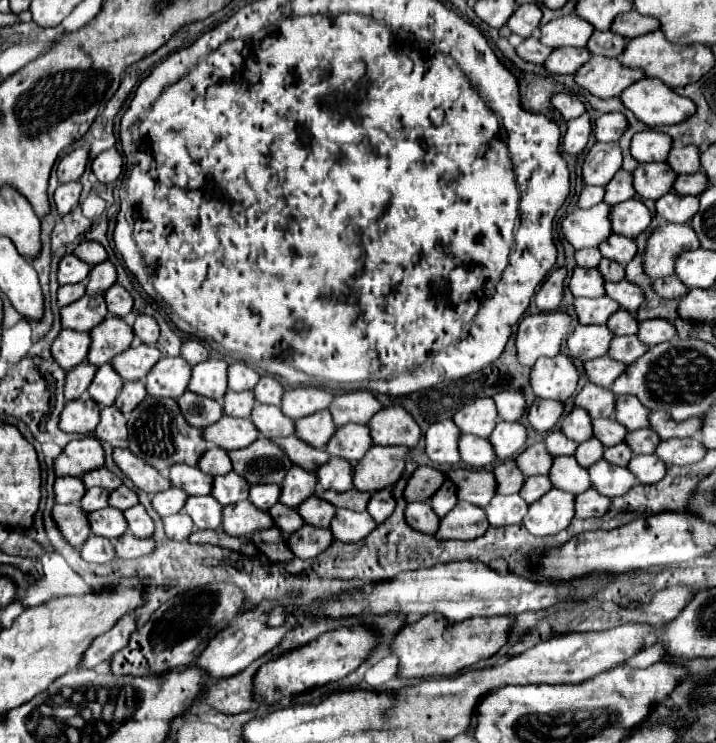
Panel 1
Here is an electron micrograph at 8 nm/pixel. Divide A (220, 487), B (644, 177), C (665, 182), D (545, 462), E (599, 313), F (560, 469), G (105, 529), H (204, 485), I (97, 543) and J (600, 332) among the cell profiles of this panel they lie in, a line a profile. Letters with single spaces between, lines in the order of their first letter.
A
B C
D
E
F
G
H
I
J

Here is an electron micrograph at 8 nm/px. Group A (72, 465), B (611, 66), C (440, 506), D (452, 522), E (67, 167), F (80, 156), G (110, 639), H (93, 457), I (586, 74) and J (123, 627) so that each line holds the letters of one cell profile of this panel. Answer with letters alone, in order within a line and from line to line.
A H
B I
C
D
E F
G J

